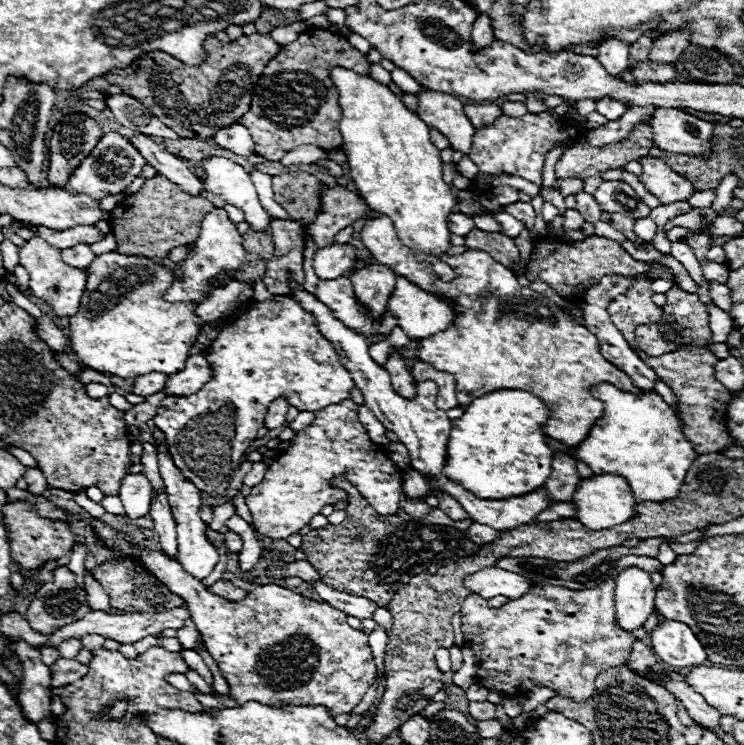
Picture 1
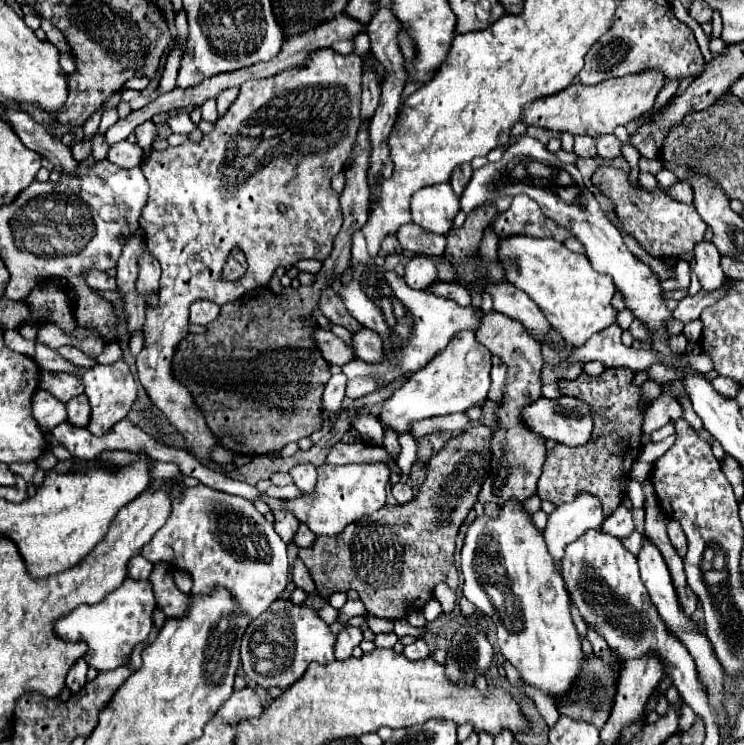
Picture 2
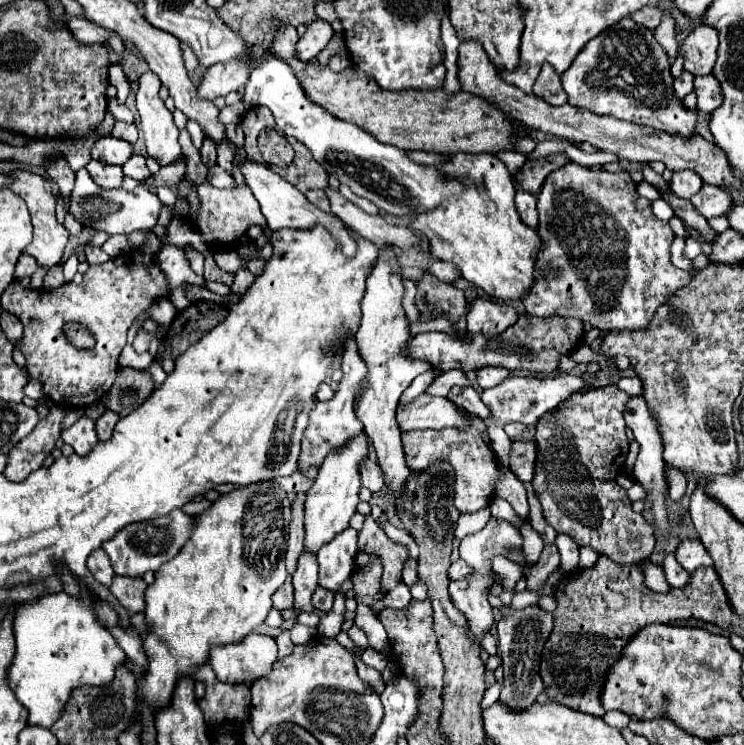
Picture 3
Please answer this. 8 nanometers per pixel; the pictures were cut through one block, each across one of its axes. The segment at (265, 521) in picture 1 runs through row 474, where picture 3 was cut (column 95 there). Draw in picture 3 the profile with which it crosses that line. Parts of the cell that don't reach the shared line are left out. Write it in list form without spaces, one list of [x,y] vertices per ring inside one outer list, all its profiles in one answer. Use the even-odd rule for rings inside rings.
[[[132,252],[132,254],[118,256],[118,258],[110,258],[108,262],[98,264],[98,266],[90,266],[84,272],[82,284],[66,282],[56,290],[42,290],[42,288],[26,290],[26,288],[22,288],[22,284],[12,282],[10,288],[6,288],[6,292],[2,294],[2,308],[6,312],[18,316],[18,320],[24,326],[20,350],[26,358],[26,368],[28,368],[30,378],[36,378],[44,384],[44,394],[54,404],[84,408],[88,404],[102,400],[106,396],[106,392],[112,388],[112,382],[116,378],[116,362],[120,358],[122,348],[126,346],[128,328],[134,324],[134,320],[140,316],[140,312],[144,312],[146,308],[152,306],[152,300],[158,300],[168,292],[170,292],[168,282],[156,264],[156,258],[152,254]],[[66,322],[80,322],[88,330],[92,330],[92,334],[96,338],[96,346],[92,350],[78,350],[72,344],[68,344],[68,340],[64,338],[64,332],[62,332],[62,326]]]

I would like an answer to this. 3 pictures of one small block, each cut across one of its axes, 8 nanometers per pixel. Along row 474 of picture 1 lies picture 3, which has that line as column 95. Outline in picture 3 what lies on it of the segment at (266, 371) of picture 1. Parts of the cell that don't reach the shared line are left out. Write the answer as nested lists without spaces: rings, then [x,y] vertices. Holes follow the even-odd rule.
[[[82,168],[76,172],[76,186],[70,196],[70,206],[68,210],[84,224],[92,226],[98,232],[106,234],[130,234],[136,230],[152,230],[158,224],[160,216],[160,200],[156,194],[152,194],[146,186],[138,186],[136,190],[106,190],[94,184],[90,174]]]

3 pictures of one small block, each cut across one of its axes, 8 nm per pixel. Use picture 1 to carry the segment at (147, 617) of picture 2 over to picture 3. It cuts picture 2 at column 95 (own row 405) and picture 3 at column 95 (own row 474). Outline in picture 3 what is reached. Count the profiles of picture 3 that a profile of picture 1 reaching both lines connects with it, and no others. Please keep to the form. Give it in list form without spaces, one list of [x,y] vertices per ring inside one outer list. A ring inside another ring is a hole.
[[[64,592],[20,602],[14,612],[16,652],[8,666],[8,686],[28,710],[28,726],[50,728],[62,714],[66,698],[80,686],[112,682],[116,666],[126,662],[116,638],[94,618],[90,596],[72,598]]]

